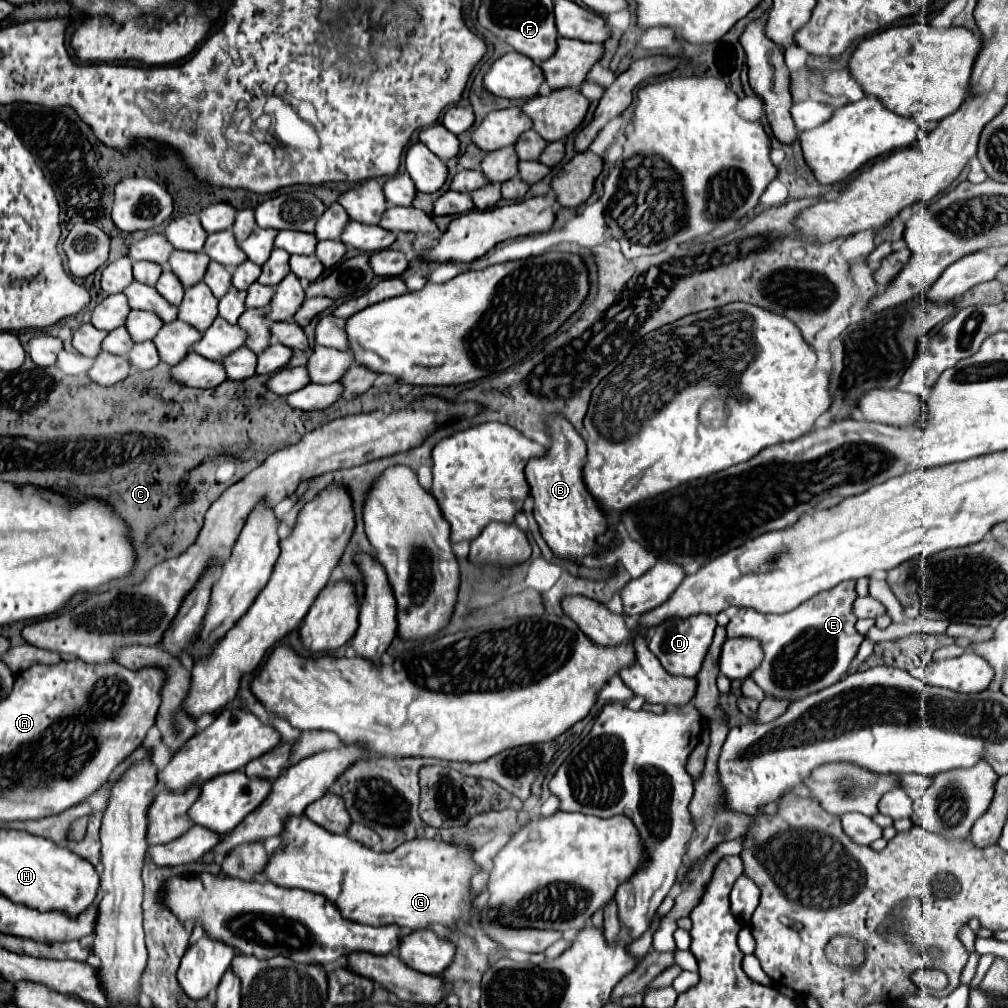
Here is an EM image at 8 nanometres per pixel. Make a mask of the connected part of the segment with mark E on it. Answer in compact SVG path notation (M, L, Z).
M845 581L825 593L817 593L809 601L781 615L741 609L725 627L727 637L757 637L763 645L765 659L751 679L767 695L795 701L837 683L847 673L863 641L863 635L855 629L855 599L855 581Z

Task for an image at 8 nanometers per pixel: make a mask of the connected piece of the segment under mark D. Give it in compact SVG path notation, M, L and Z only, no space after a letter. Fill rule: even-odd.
M693 615L689 619L669 619L649 631L649 649L661 661L667 673L677 677L695 677L701 671L707 649L713 641L713 631L717 623L711 615Z

